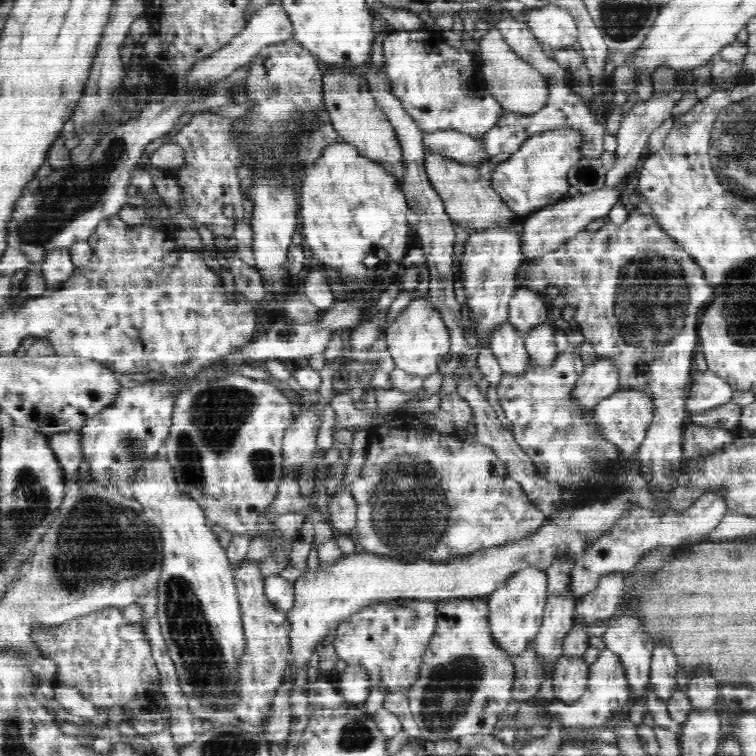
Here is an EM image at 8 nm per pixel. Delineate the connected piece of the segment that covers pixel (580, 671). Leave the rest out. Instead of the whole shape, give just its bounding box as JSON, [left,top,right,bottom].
[552,658,589,702]

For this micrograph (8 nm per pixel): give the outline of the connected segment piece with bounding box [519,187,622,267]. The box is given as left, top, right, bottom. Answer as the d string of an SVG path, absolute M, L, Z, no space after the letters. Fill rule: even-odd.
M602 187L600 190L574 196L566 196L554 204L533 211L529 216L523 218L519 227L520 251L522 251L521 267L528 267L538 259L546 256L548 252L556 250L558 246L564 244L565 240L576 236L577 232L584 230L591 220L606 216L610 209L616 204L622 192L622 187L618 189L608 189Z

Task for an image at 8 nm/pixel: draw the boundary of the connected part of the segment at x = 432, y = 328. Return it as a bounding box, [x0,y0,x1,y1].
[382,297,451,379]

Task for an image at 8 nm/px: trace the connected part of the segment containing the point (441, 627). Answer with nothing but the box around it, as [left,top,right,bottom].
[408,599,514,740]

